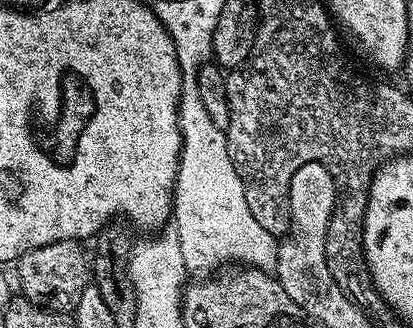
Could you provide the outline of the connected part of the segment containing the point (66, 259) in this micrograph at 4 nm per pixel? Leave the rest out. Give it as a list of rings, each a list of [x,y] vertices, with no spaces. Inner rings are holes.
[[[60,240],[56,244],[44,244],[44,248],[36,248],[18,259],[18,286],[21,297],[32,300],[32,304],[43,306],[45,310],[73,311],[80,300],[80,294],[88,283],[88,254],[82,251],[83,243],[78,240]]]

